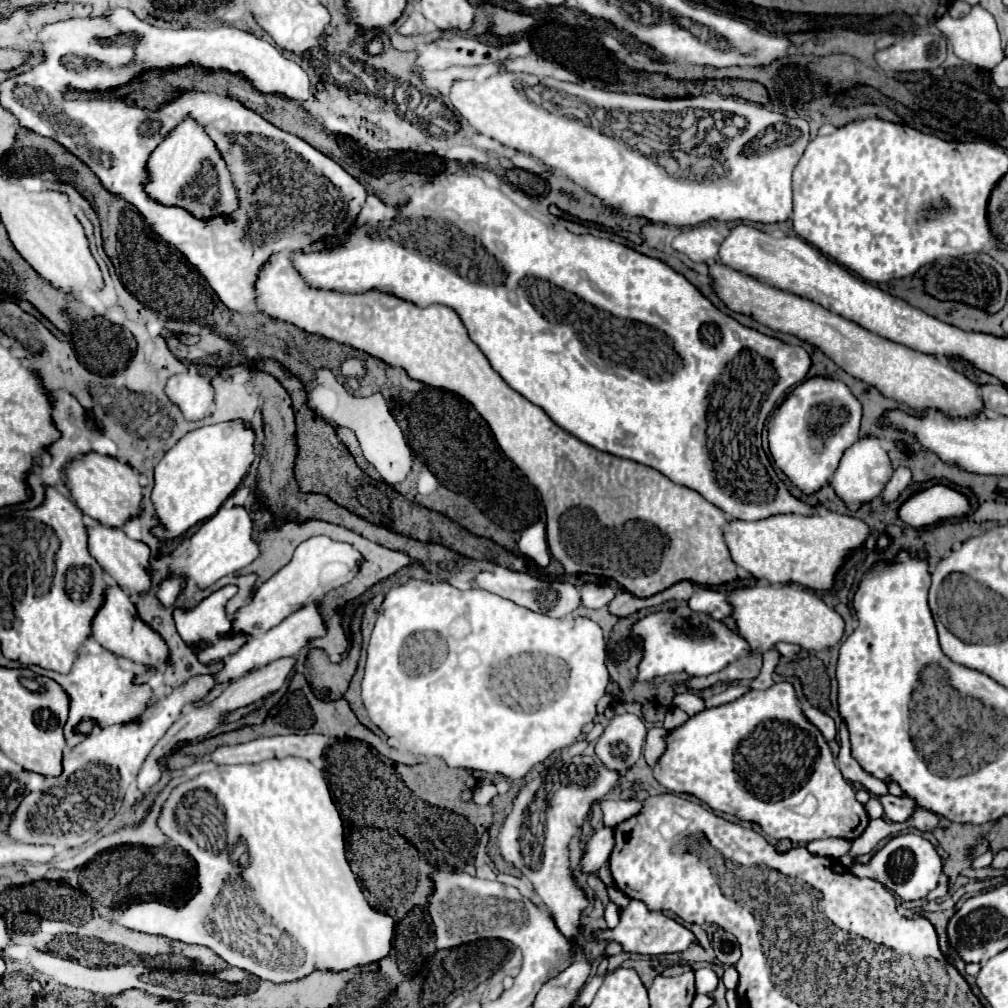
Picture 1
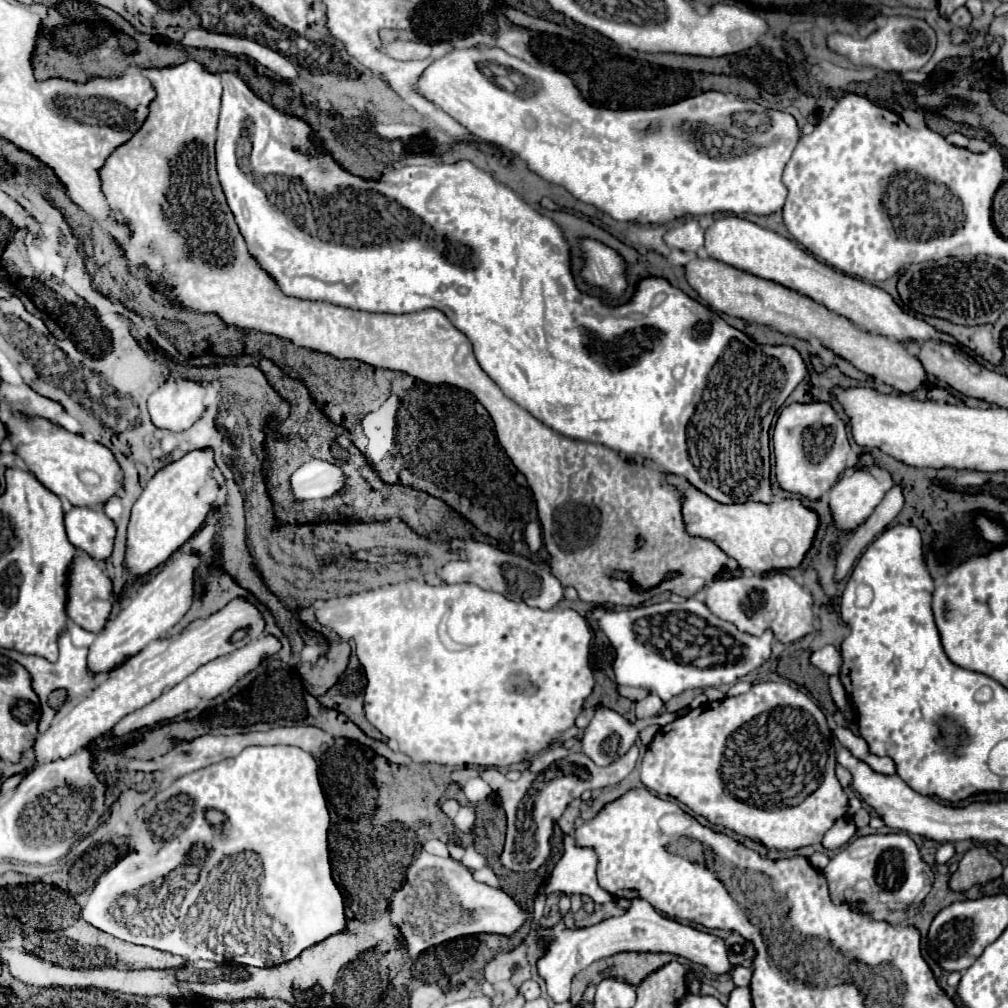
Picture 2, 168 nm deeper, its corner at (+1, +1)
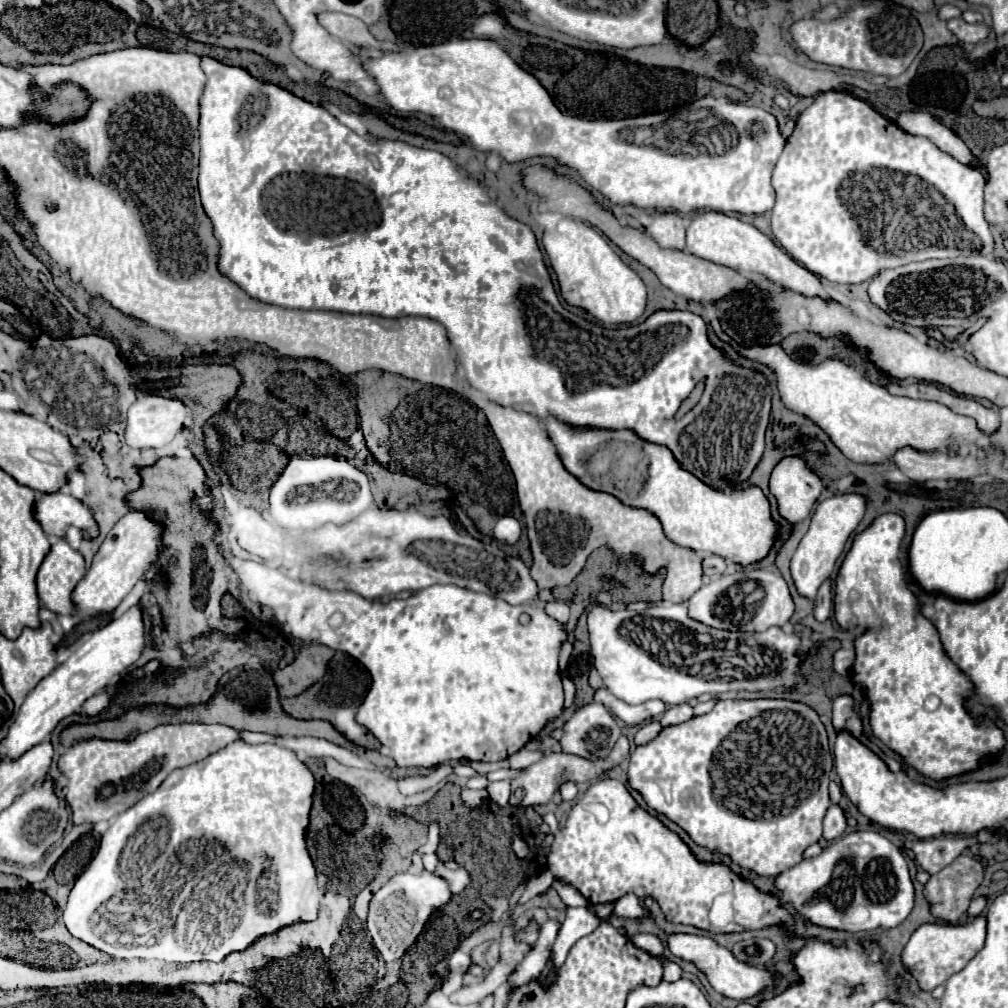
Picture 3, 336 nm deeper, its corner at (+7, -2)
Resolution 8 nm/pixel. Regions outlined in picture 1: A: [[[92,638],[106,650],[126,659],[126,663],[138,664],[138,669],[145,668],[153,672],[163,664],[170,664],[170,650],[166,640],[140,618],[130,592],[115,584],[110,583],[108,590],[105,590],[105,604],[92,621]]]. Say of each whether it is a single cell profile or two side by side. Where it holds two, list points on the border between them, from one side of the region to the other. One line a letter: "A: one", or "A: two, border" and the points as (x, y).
A: one

